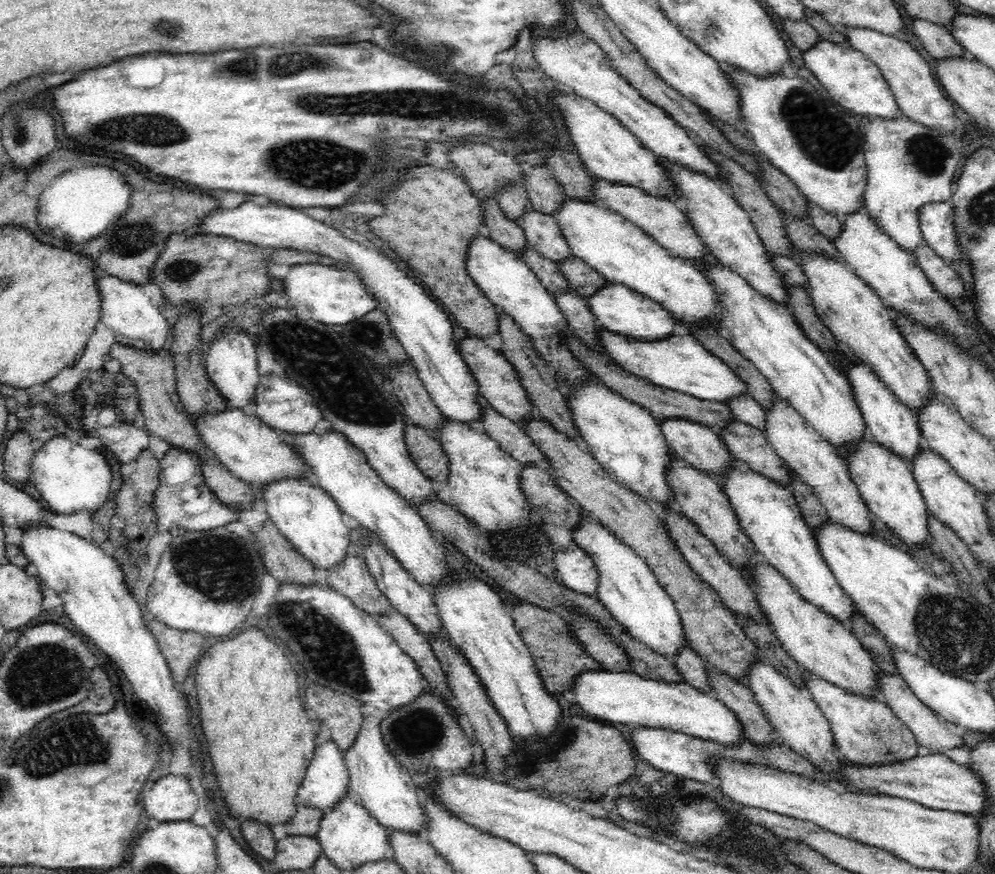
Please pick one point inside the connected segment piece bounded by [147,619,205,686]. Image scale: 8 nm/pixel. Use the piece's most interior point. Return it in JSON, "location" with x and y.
{"location":[182,648]}

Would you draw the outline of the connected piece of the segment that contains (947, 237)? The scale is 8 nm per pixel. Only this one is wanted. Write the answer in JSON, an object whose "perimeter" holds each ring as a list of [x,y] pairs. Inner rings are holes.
{"perimeter":[[[931,202],[922,206],[919,225],[924,240],[946,262],[967,260],[965,249],[957,239],[954,209],[950,202]]]}

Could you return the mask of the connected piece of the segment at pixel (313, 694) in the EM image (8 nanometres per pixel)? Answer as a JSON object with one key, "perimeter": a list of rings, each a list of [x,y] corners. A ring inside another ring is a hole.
{"perimeter":[[[311,683],[305,692],[306,709],[327,725],[331,732],[331,740],[341,751],[345,752],[363,723],[360,707],[363,705],[357,698]]]}

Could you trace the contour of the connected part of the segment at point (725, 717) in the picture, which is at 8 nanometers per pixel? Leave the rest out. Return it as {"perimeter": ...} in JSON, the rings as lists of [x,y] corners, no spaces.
{"perimeter":[[[582,670],[574,676],[570,690],[576,694],[576,704],[591,716],[592,720],[606,722],[621,722],[630,726],[652,726],[658,729],[670,729],[684,734],[690,734],[696,738],[714,741],[720,745],[737,748],[744,741],[748,741],[745,735],[745,726],[740,718],[730,707],[716,698],[714,693],[702,693],[688,683],[668,683],[650,680],[632,672],[610,672],[606,670]]]}

